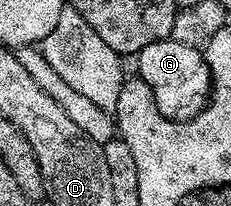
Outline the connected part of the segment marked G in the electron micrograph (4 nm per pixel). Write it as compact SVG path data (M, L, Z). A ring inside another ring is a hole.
M171 38L150 42L137 52L138 78L150 86L158 110L167 120L186 120L201 112L212 91L212 75L204 53L194 46L186 46Z

